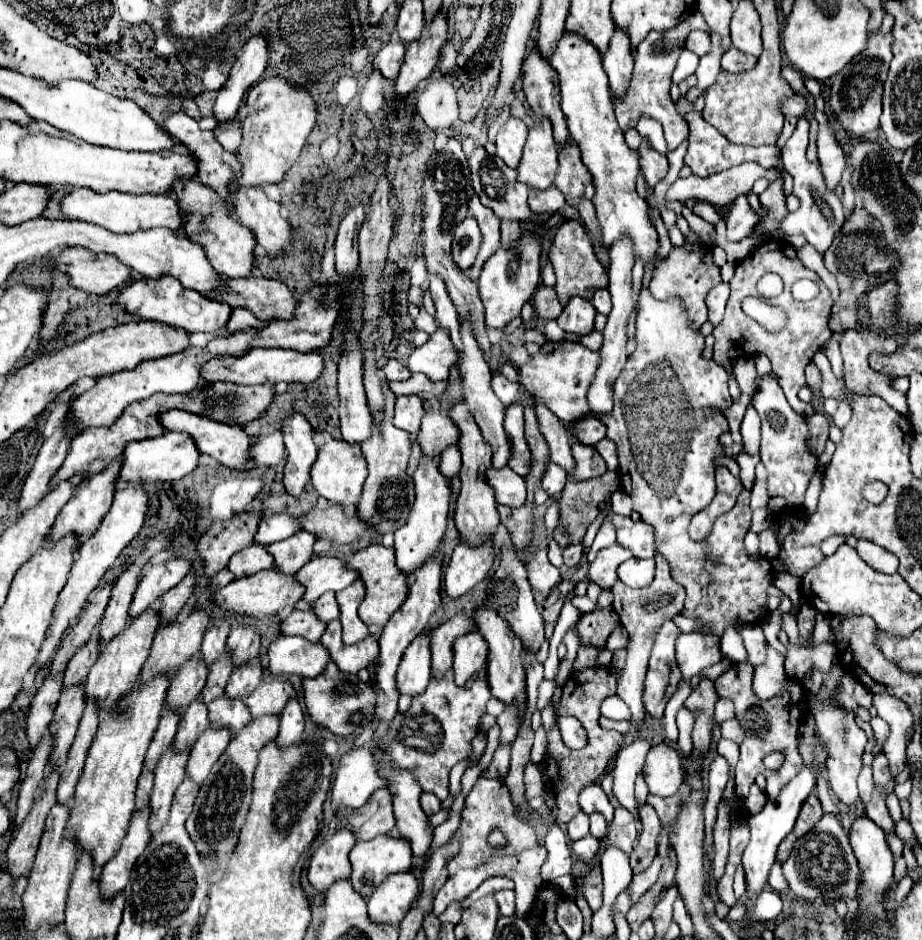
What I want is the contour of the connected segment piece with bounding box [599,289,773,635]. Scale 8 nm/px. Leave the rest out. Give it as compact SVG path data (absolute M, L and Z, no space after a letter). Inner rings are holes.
M649 289L641 291L639 297L639 315L637 315L637 349L627 359L621 375L613 385L613 401L615 407L609 415L601 415L603 423L607 423L607 439L617 443L619 453L619 479L623 491L633 499L633 509L641 513L641 519L655 529L655 549L661 553L669 565L673 579L685 587L686 599L683 615L697 617L709 623L709 633L723 635L723 629L729 623L737 627L745 623L755 623L767 613L767 587L773 583L773 571L769 561L753 559L747 555L743 547L743 533L749 529L751 521L750 496L751 491L744 489L737 498L733 511L719 516L711 533L702 542L695 542L687 535L687 525L691 517L709 505L715 495L715 457L725 455L719 437L729 431L727 417L719 413L717 417L705 419L701 409L729 409L733 399L727 389L727 371L719 367L713 359L707 361L701 357L703 351L703 335L699 331L687 329L685 307L677 299L657 301L651 297ZM685 399L693 409L693 423L689 425L689 417L685 419Z

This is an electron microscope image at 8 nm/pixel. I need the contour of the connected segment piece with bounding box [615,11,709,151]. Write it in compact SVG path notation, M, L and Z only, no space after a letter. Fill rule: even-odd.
M699 11L695 14L691 14L686 21L679 23L679 27L671 29L669 33L649 33L641 43L639 47L635 49L635 69L633 69L633 75L631 75L631 83L625 91L625 95L621 95L619 99L615 99L615 115L617 115L617 123L623 131L631 129L637 125L639 117L641 115L649 115L653 119L657 119L661 125L663 125L663 131L665 131L665 139L667 139L667 147L669 151L677 149L677 145L687 137L689 129L687 129L687 123L681 119L681 115L677 113L671 97L669 97L669 87L671 87L671 73L675 69L675 63L679 59L679 53L683 49L683 33L684 30L684 46L687 36L691 32L687 24L698 25L698 29L703 25L703 31L709 32L709 27L705 23L704 18Z

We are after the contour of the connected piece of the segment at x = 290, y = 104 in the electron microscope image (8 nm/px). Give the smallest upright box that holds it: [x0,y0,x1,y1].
[229,75,317,189]

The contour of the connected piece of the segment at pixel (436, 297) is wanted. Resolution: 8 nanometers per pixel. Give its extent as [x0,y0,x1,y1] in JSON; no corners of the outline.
[429,275,461,351]

